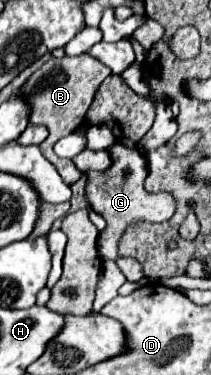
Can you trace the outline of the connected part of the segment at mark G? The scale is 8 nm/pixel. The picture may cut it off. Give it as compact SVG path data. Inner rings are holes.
M115 142L107 148L111 154L113 164L105 172L89 172L87 180L87 202L95 212L99 212L107 220L107 228L99 234L99 254L103 260L113 260L125 274L129 282L139 282L143 278L143 268L133 258L121 258L117 254L117 242L123 230L139 220L145 222L165 222L175 214L175 198L169 192L163 194L149 194L143 188L143 180L147 178L147 158L137 148L127 148Z

